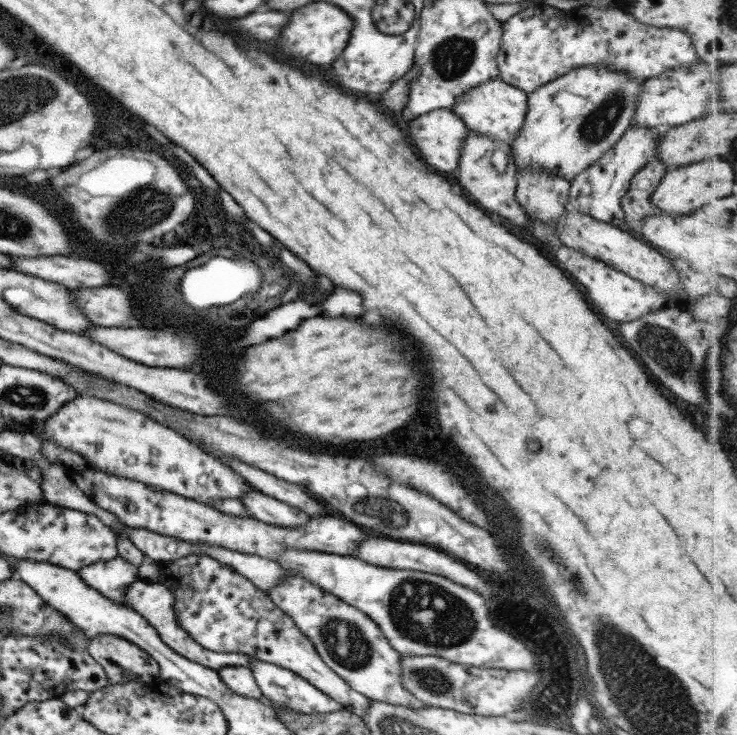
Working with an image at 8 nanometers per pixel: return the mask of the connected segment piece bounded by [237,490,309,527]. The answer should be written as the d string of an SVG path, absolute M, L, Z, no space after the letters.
M249 490L237 499L241 505L245 506L248 516L267 524L298 527L305 524L309 518L307 513L255 490Z

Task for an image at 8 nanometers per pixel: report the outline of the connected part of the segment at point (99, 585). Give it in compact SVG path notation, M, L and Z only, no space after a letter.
M120 556L109 560L97 561L89 566L82 566L76 571L87 586L113 602L124 604L125 589L139 579L138 569L125 562Z

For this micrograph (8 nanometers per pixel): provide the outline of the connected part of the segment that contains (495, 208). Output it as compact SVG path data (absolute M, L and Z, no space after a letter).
M469 131L469 134L463 137L461 160L457 164L457 182L459 182L459 186L475 202L479 202L481 208L485 208L489 212L495 212L503 218L509 218L513 224L527 226L531 218L527 218L514 197L515 173L516 166L512 162L512 154L508 144L491 137L475 134L473 131Z

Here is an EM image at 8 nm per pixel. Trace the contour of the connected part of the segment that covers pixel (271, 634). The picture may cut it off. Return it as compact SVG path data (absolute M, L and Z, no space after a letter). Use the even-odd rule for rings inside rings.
M189 554L172 561L156 561L156 565L158 568L156 582L168 587L174 596L177 623L181 624L181 629L185 630L197 644L217 652L236 651L248 654L255 660L290 670L332 698L340 704L340 707L349 708L353 714L361 718L365 716L370 700L347 686L347 683L321 660L312 642L293 625L292 618L279 610L267 593L259 590L250 580L230 566L223 565L207 555Z

